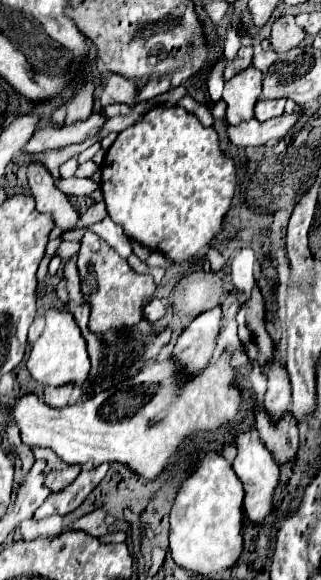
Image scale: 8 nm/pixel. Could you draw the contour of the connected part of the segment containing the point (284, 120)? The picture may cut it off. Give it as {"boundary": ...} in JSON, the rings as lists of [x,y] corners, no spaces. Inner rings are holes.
{"boundary":[[[300,113],[292,115],[280,115],[276,121],[264,121],[258,123],[256,119],[242,121],[240,125],[226,125],[226,139],[228,143],[236,147],[248,147],[248,145],[264,145],[268,139],[280,139],[284,137],[290,127],[298,121]]]}

